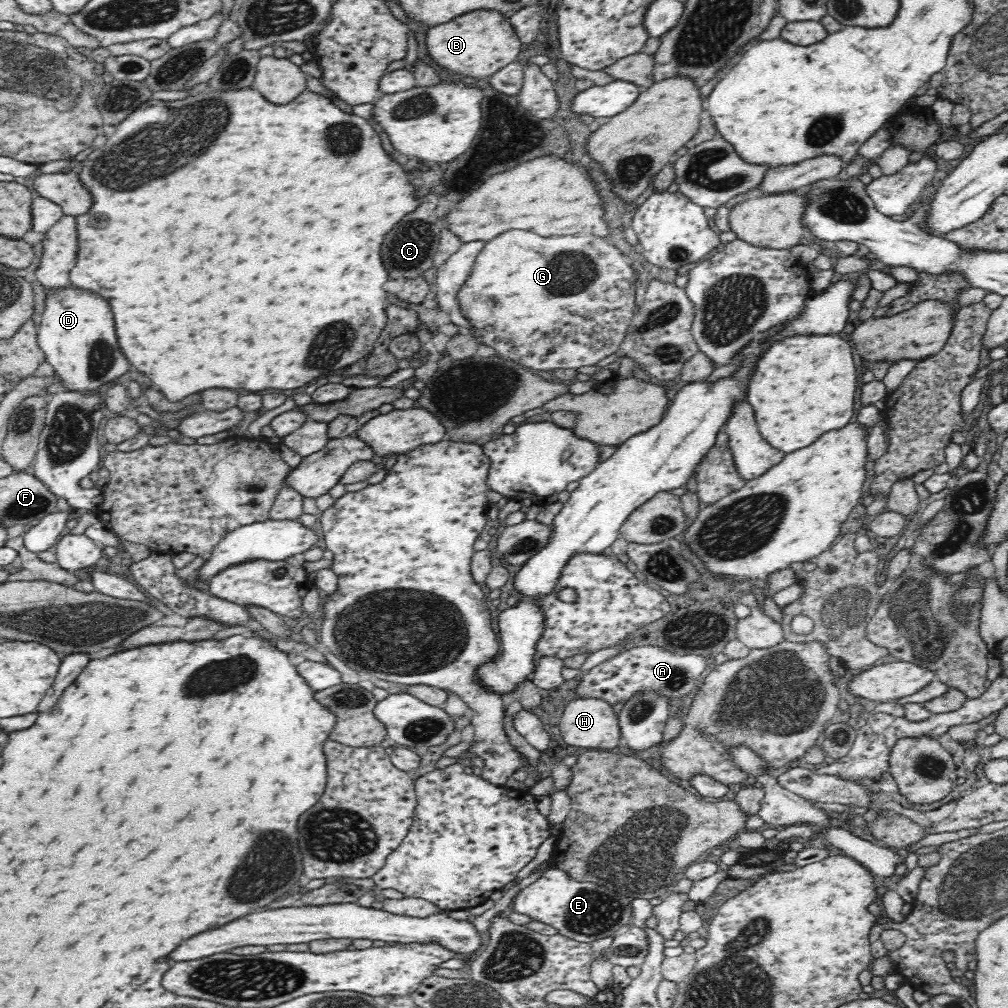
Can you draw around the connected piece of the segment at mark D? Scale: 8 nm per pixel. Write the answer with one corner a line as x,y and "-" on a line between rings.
71,285
50,288
46,292
45,309
37,330
37,343
45,360
52,364
66,391
91,394
130,370
130,364
116,342
110,306
96,294
88,294

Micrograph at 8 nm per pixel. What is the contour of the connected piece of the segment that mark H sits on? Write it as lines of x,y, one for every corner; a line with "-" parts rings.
576,698
566,704
559,722
560,734
566,744
576,748
616,751
617,747
623,743
617,716
612,705
605,700

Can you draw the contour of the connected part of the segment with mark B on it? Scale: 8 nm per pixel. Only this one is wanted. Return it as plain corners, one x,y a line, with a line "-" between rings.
486,10
470,12
454,18
448,24
438,24
436,28
429,28
427,32
428,58
450,72
456,72
460,76
470,76
478,83
516,61
518,54
522,52
522,43
516,37
508,17
498,12
486,12

